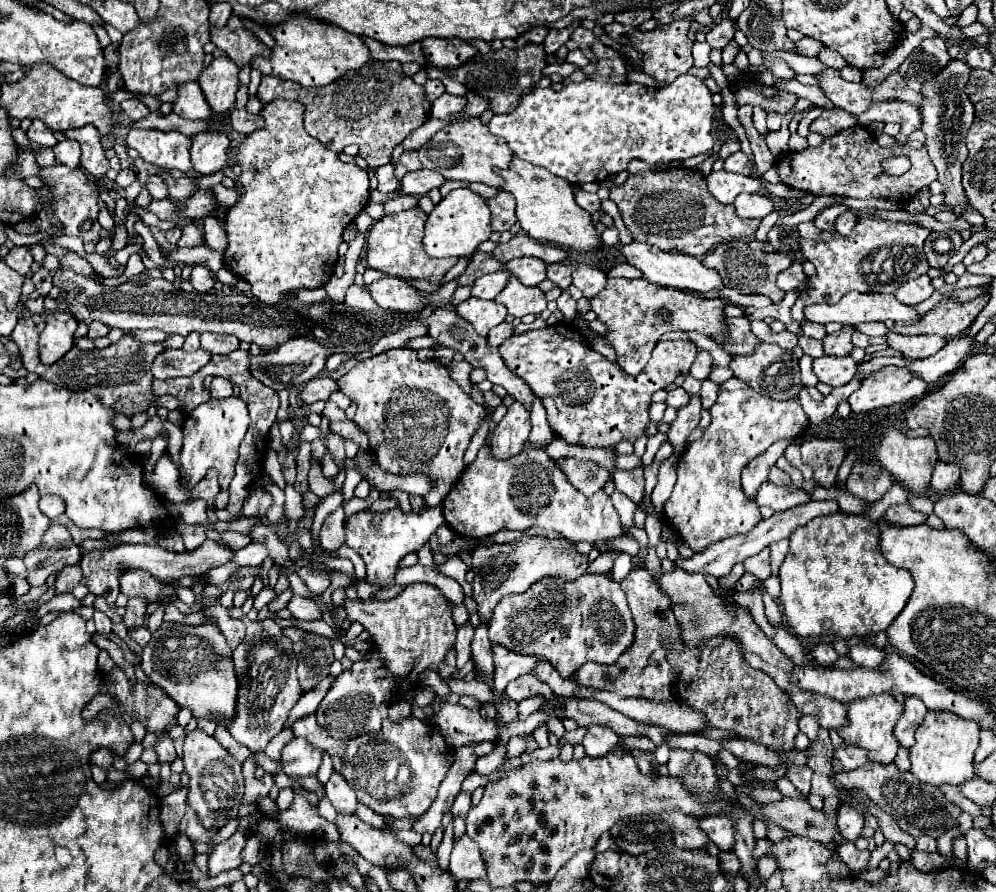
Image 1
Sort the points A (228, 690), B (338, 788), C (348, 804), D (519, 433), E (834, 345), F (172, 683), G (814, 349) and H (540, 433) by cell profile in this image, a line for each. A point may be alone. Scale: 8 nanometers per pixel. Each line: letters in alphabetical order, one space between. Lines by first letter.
A F
B C
D
E
G
H

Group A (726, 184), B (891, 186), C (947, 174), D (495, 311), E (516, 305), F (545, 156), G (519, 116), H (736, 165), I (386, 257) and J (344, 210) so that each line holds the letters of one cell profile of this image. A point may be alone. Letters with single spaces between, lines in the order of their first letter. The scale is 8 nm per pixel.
A
B
C
D
E
F G
H
I
J

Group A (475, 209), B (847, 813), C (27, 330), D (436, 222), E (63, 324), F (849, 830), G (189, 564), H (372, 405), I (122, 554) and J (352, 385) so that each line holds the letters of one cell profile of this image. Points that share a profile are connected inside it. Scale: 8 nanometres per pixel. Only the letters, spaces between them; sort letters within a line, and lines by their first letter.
A D
B F
C
E
G I
H J

